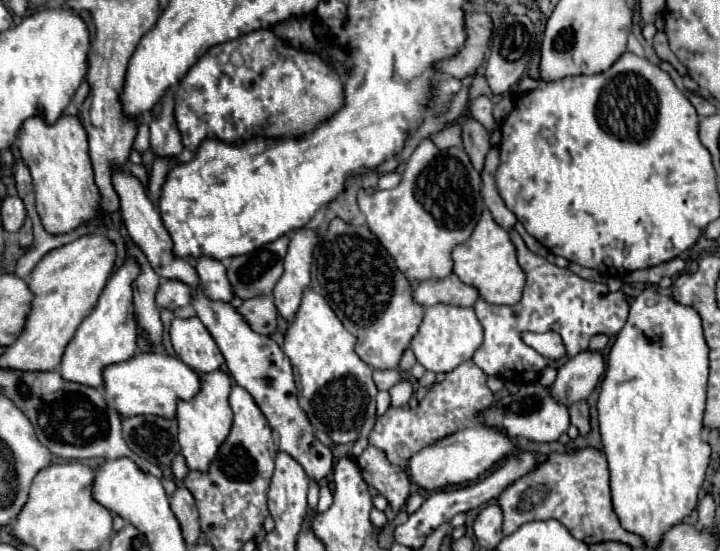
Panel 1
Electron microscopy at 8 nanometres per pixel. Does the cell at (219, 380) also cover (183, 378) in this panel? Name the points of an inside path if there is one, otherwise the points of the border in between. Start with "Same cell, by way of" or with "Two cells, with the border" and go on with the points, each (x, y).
Two cells, with the border (176, 418), (177, 403), (180, 400), (191, 400), (199, 392), (199, 374)

